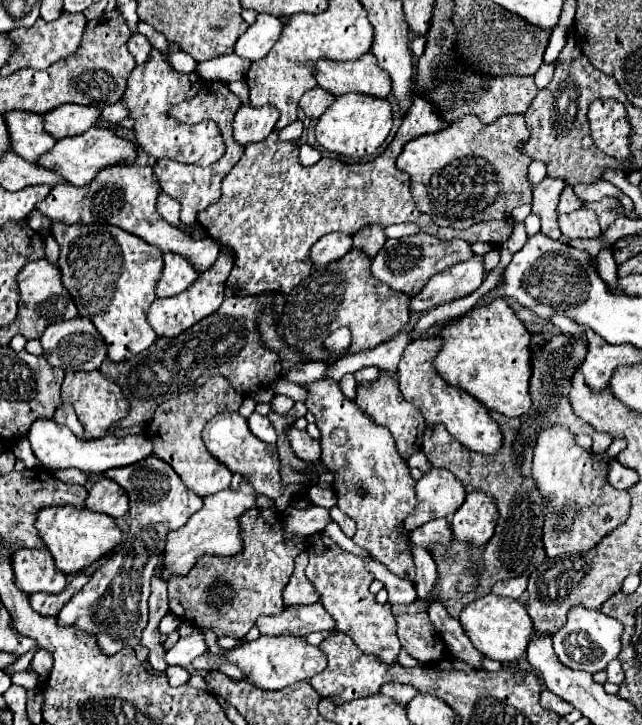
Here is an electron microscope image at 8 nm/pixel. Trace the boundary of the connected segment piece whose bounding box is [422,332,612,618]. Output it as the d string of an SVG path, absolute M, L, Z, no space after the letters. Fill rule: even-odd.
M558 332L550 336L538 350L532 354L532 376L530 376L530 396L532 396L532 408L518 418L504 416L496 410L490 410L490 416L500 424L502 434L504 434L504 444L502 450L494 456L484 456L484 458L472 458L472 452L464 448L460 442L456 442L448 430L440 424L428 424L424 430L424 444L422 452L426 454L428 462L432 466L442 466L448 468L456 478L464 484L466 492L485 492L491 496L500 513L498 524L496 524L496 534L492 540L482 548L482 554L474 554L472 558L444 558L442 546L434 546L430 552L436 560L440 580L434 588L434 594L446 604L448 612L458 618L462 608L470 602L474 602L480 596L486 596L492 592L492 586L498 580L506 578L516 578L516 576L530 576L546 558L544 546L542 546L542 498L536 492L534 478L532 478L532 450L534 444L544 428L550 426L566 426L572 434L588 434L592 436L592 452L602 452L612 444L612 438L608 434L596 432L588 422L580 420L576 412L572 412L568 392L572 386L572 376L584 362L584 356L588 354L588 342L586 336L572 336ZM498 552L498 554L496 554ZM468 564L480 564L480 574L476 574L476 580L480 582L476 590L472 592L456 592L456 584L460 584L464 576L464 568Z

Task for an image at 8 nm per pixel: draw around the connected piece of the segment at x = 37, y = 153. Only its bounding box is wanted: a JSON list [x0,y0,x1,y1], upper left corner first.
[6,112,58,162]

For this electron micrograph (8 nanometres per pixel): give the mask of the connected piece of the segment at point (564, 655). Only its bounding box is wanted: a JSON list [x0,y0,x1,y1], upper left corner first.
[552,604,622,674]

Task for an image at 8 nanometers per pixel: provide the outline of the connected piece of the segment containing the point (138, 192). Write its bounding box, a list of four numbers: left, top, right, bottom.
[36,152,220,272]

